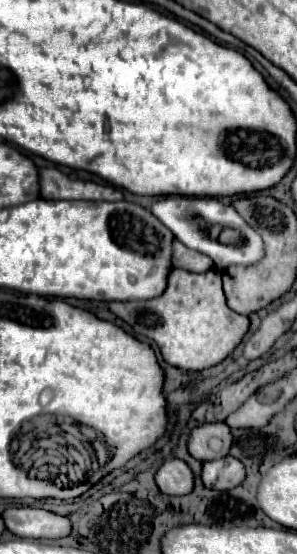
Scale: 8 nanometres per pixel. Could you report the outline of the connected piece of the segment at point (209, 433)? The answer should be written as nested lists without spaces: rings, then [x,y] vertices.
[[[206,423],[190,433],[188,451],[198,461],[222,459],[230,453],[232,431],[226,423]]]

